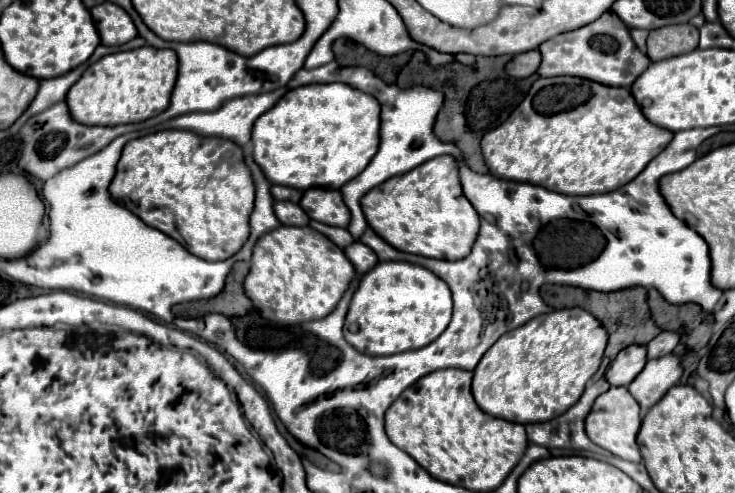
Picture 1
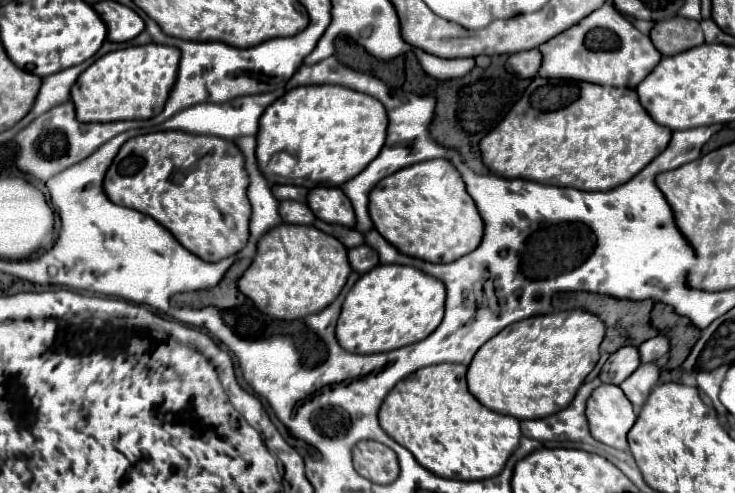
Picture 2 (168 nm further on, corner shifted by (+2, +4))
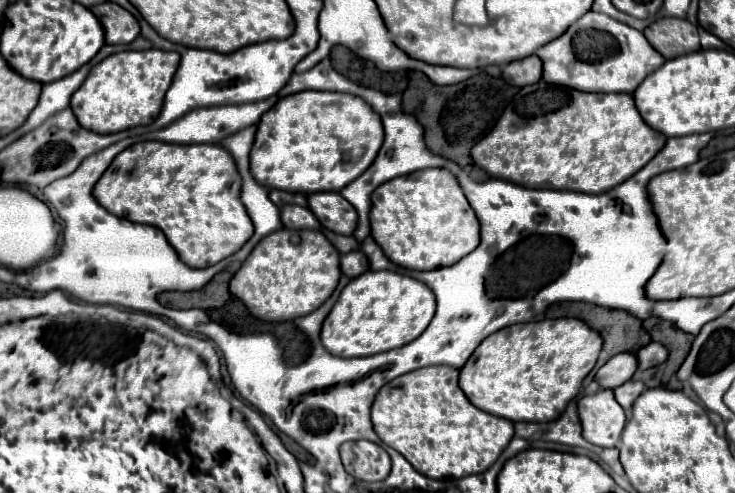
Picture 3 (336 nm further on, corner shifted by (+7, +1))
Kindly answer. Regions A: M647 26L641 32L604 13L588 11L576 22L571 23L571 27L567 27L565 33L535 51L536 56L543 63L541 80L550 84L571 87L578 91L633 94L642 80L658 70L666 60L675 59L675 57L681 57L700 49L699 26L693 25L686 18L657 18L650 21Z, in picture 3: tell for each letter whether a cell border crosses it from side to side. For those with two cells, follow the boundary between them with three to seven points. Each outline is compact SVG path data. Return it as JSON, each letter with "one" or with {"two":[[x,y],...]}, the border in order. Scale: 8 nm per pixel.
{"A":{"two":[[643,32],[643,35],[653,48],[667,59]]}}

